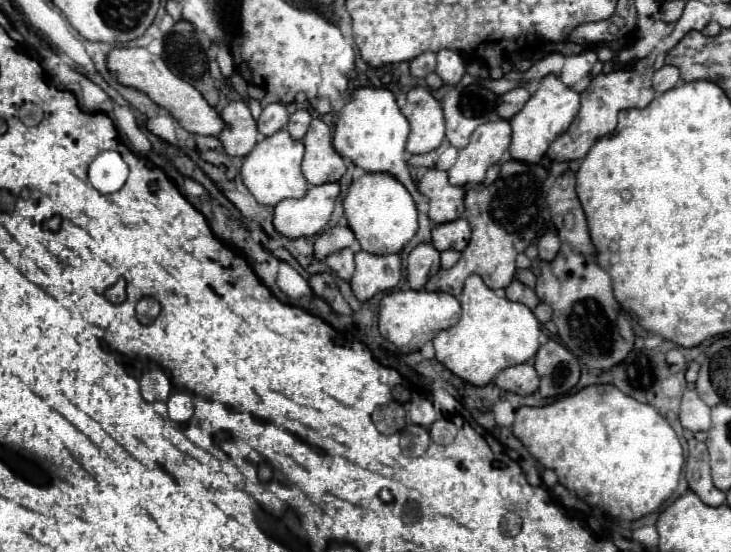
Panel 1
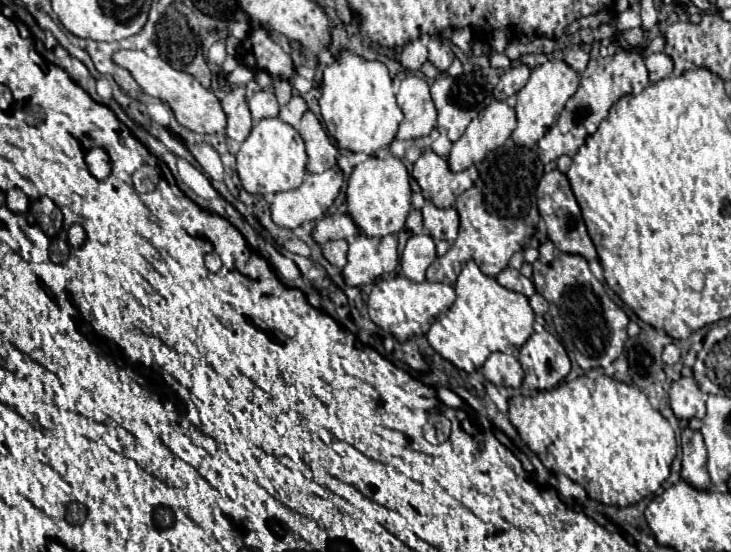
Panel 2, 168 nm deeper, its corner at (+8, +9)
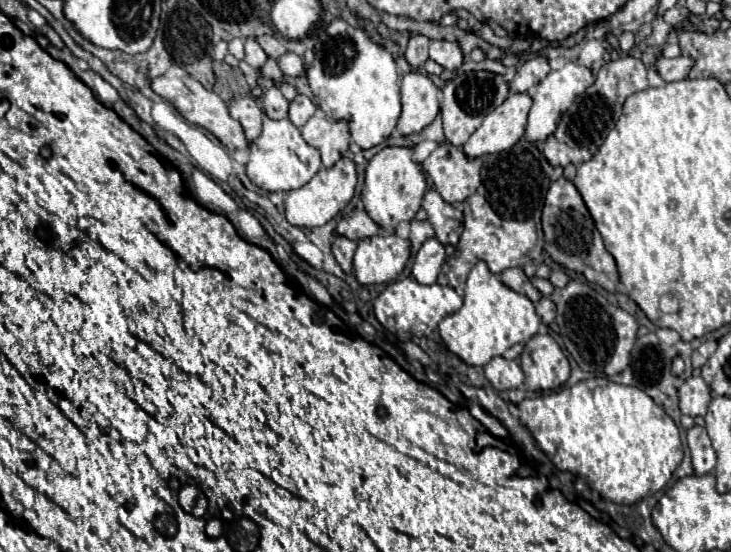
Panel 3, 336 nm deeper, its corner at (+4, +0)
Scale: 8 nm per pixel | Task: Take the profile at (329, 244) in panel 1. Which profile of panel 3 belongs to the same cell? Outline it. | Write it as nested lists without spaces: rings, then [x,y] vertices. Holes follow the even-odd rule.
[[[355,209],[347,215],[343,215],[341,223],[337,225],[337,233],[345,235],[353,241],[361,241],[365,237],[379,235],[379,225],[375,225],[375,221],[371,221],[371,217],[367,215],[365,209]]]

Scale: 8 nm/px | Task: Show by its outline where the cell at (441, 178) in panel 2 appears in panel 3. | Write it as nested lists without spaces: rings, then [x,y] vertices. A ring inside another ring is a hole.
[[[451,143],[439,145],[425,161],[425,173],[447,203],[461,203],[481,185],[481,159],[469,159]]]

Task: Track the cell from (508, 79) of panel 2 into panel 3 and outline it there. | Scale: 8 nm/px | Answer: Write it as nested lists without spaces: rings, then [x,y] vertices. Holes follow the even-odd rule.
[[[533,57],[529,61],[525,61],[519,69],[515,79],[509,83],[511,91],[515,93],[525,93],[525,91],[533,91],[535,85],[551,71],[549,61],[545,57]]]

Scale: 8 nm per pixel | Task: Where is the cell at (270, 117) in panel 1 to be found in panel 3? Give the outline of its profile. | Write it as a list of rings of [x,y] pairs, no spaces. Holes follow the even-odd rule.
[[[277,85],[269,87],[263,93],[263,109],[271,119],[285,119],[287,117],[287,109],[289,109],[289,101],[283,97],[283,93],[279,91]]]

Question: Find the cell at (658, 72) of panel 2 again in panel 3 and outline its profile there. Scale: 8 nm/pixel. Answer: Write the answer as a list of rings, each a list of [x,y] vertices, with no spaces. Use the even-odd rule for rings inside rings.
[[[659,57],[657,59],[657,69],[659,69],[659,75],[665,79],[665,81],[681,81],[681,79],[687,79],[691,67],[695,63],[691,61],[691,57],[675,57],[675,59],[667,59],[667,57]]]

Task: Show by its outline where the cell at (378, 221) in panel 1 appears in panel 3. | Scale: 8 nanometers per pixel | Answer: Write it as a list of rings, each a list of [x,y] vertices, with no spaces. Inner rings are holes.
[[[385,147],[367,165],[363,203],[369,217],[383,229],[395,229],[401,221],[411,221],[421,207],[427,189],[423,167],[413,161],[411,147]]]

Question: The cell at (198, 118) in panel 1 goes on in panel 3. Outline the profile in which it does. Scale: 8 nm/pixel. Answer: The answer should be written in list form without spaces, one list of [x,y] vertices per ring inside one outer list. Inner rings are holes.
[[[159,77],[159,79],[155,79],[155,81],[151,83],[151,87],[153,87],[153,91],[155,91],[157,95],[161,95],[161,97],[165,97],[169,103],[173,103],[173,105],[177,107],[177,111],[179,111],[189,123],[195,123],[195,125],[199,125],[199,127],[211,131],[229,151],[237,151],[237,149],[247,149],[247,147],[249,147],[249,141],[247,141],[245,133],[243,133],[241,123],[229,115],[225,101],[223,101],[217,93],[205,89],[197,79],[193,79],[193,77],[185,77],[185,79]]]

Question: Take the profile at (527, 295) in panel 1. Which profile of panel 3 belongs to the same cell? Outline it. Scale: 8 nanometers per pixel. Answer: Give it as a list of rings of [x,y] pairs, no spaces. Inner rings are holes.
[[[521,267],[505,269],[505,271],[501,273],[501,281],[503,281],[507,287],[511,287],[513,291],[527,295],[533,303],[537,303],[537,301],[541,299],[541,293],[531,285],[529,277],[523,273],[523,269],[521,269]]]

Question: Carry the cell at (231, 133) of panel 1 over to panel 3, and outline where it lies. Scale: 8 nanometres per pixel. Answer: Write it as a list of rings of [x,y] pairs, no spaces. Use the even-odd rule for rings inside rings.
[[[239,97],[229,105],[229,113],[231,117],[235,117],[243,129],[249,141],[257,139],[261,133],[261,119],[263,119],[263,111],[257,105],[257,101],[253,97]]]

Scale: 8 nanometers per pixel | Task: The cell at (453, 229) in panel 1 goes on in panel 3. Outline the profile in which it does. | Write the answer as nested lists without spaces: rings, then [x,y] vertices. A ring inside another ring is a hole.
[[[429,189],[423,199],[423,209],[429,215],[429,223],[435,229],[435,237],[443,245],[457,245],[463,233],[463,213],[451,203],[443,201],[435,189]]]

